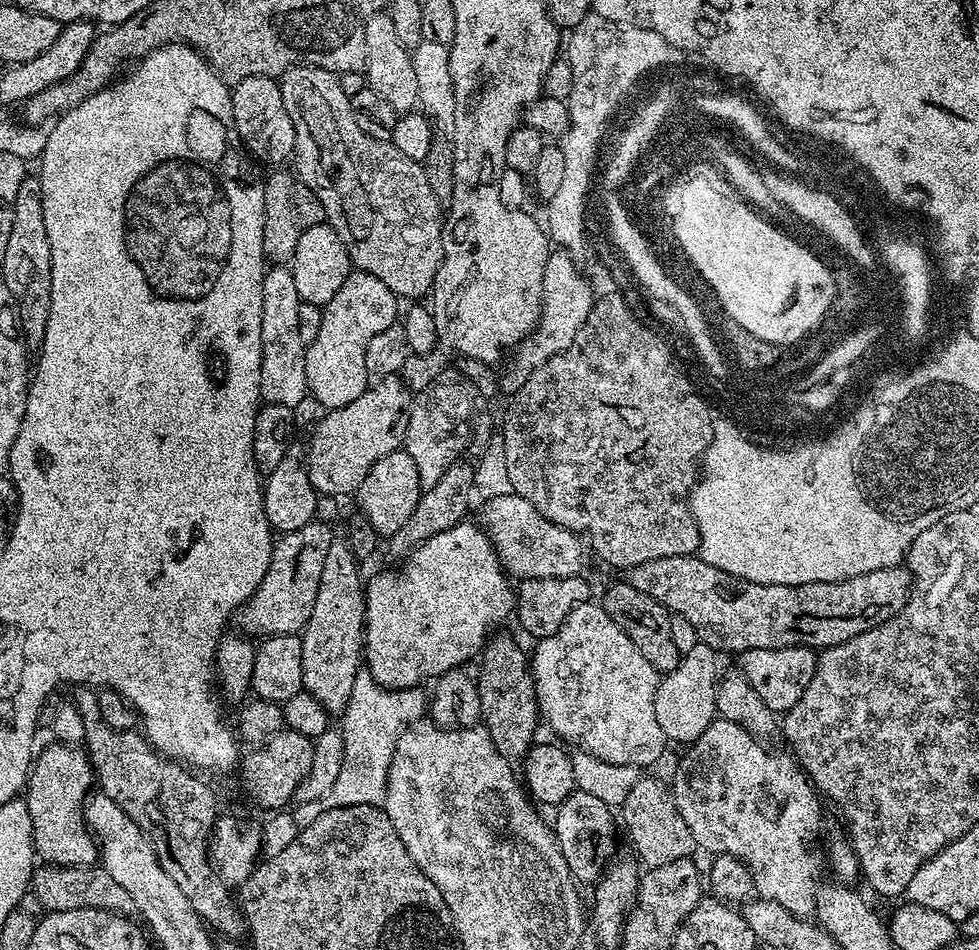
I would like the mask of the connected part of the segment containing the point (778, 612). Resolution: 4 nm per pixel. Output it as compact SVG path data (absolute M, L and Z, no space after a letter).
M696 554L678 558L654 558L654 562L642 562L642 566L627 569L626 583L634 586L634 590L642 590L642 594L657 600L669 613L686 618L697 631L698 640L720 654L789 648L799 644L813 650L833 648L894 618L894 614L898 614L902 606L906 606L912 593L912 574L904 566L870 570L866 574L830 582L759 584L718 570Z

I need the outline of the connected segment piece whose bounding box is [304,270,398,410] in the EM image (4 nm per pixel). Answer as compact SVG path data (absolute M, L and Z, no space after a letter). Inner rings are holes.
M353 270L346 282L342 282L342 290L338 290L338 294L334 294L334 298L330 298L330 302L323 305L322 330L318 330L318 338L314 338L314 342L307 345L304 354L308 390L317 405L325 404L324 408L328 410L340 408L358 398L368 388L370 377L366 370L366 346L370 338L374 338L374 334L382 334L382 330L397 323L396 304L398 297L388 289L386 282L374 278L374 274Z

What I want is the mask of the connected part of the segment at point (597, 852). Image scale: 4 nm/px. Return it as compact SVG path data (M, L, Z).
M577 790L560 803L555 812L554 835L557 846L562 850L562 858L566 858L566 866L570 866L570 874L577 885L591 885L600 879L614 856L612 851L616 848L618 824L612 821L613 809L602 802L602 798Z

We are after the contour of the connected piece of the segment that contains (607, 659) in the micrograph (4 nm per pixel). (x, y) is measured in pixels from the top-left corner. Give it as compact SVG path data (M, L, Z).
M599 603L579 604L554 634L537 644L536 653L530 656L530 671L543 723L545 720L561 741L569 740L599 760L651 769L648 767L666 746L654 716L658 673L642 658L642 650L630 642L622 626Z

